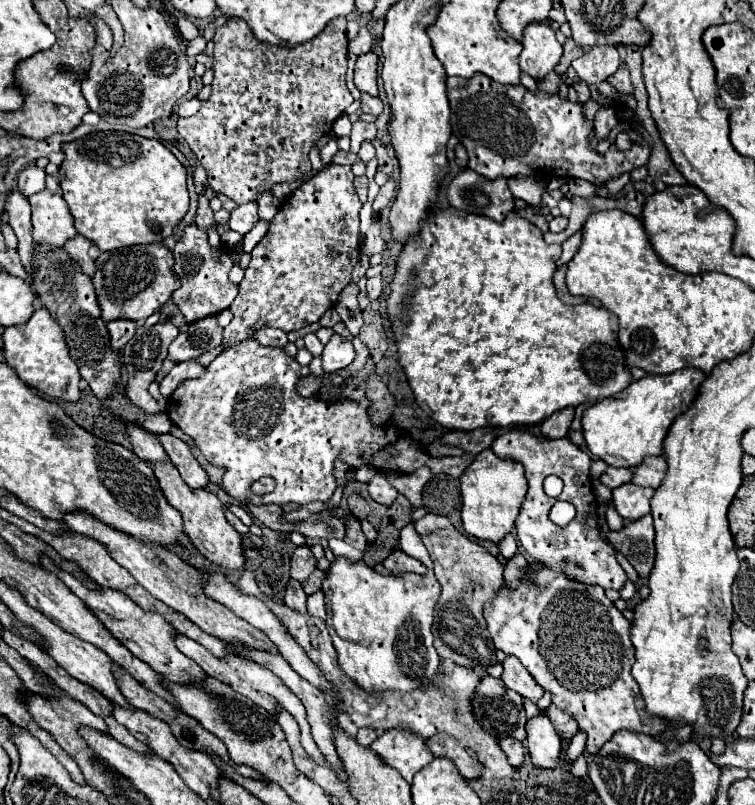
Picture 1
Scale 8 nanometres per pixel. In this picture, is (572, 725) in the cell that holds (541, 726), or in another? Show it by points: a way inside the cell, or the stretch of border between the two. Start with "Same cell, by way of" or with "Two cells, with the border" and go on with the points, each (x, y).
Two cells, with the border (543, 713), (546, 714), (546, 716), (548, 716), (548, 718), (552, 721), (552, 724), (554, 725), (556, 732), (561, 737)

